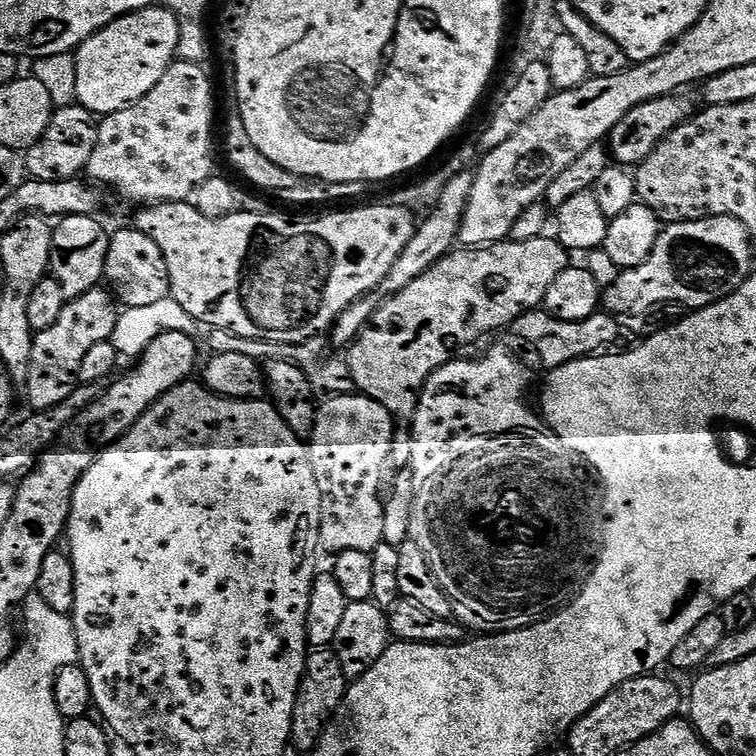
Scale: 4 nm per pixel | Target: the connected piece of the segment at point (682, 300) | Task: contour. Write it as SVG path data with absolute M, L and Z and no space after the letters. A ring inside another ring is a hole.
M707 216L701 220L687 220L667 225L661 231L658 242L641 265L625 268L620 277L602 292L602 304L605 309L617 318L640 316L659 304L689 304L689 309L707 308L726 296L737 292L754 274L752 268L753 237L746 226L733 216Z

